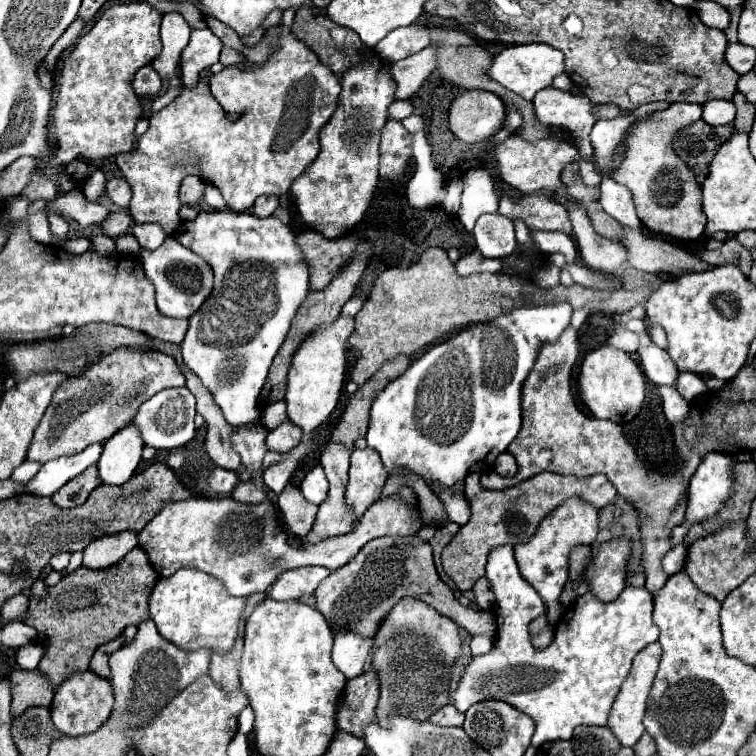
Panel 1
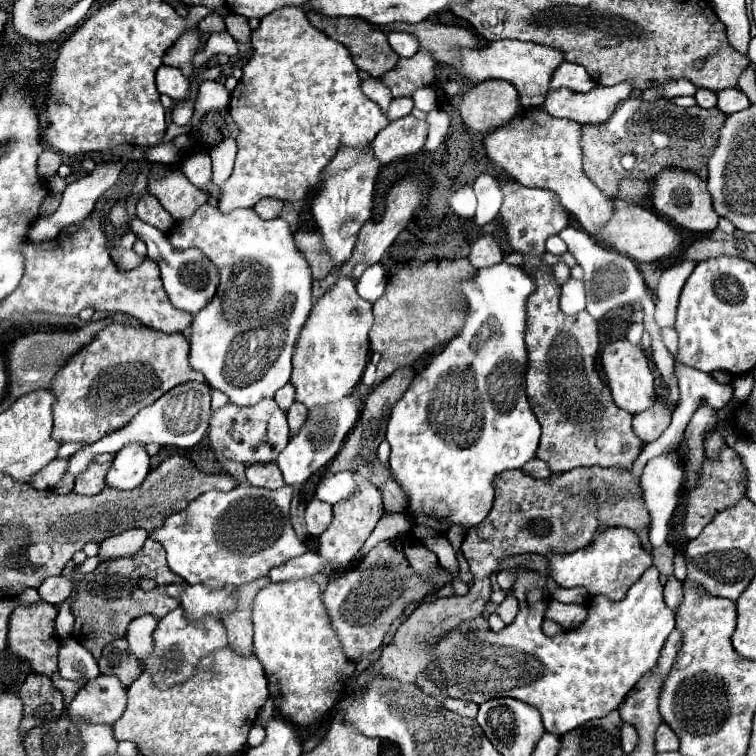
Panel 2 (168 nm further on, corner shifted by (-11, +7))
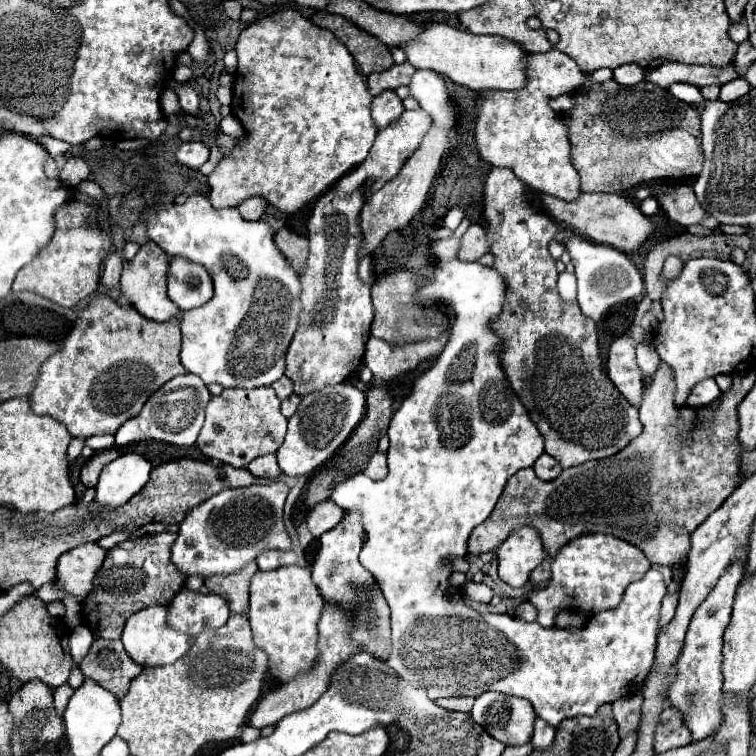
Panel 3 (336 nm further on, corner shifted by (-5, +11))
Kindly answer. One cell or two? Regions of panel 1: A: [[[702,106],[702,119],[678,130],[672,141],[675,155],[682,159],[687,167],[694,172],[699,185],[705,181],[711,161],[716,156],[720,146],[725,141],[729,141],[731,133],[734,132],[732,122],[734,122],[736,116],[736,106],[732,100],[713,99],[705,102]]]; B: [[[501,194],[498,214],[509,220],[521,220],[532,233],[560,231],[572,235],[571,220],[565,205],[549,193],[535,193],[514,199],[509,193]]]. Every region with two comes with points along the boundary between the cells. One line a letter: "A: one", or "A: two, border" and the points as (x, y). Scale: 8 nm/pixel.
A: two, border (701, 119), (710, 125), (731, 124)
B: one

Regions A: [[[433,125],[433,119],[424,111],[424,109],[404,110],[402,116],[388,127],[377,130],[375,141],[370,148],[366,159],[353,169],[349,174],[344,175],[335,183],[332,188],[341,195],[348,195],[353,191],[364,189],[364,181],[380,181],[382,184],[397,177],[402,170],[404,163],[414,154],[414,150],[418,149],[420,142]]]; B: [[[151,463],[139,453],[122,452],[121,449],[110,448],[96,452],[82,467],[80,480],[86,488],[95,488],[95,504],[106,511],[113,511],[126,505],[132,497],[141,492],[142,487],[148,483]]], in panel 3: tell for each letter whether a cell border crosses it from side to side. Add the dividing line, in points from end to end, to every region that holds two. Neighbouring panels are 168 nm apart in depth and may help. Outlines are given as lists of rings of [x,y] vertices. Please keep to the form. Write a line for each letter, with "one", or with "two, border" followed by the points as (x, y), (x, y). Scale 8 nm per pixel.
A: one
B: two, border (123, 452), (99, 473), (95, 488)

